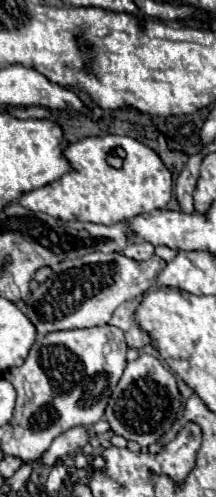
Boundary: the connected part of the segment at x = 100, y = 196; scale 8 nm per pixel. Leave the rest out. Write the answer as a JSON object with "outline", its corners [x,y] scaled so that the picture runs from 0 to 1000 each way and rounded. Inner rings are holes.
{"outline":[[[583,272],[398,276],[296,300],[306,320],[343,336],[343,348],[287,352],[269,364],[111,388],[93,412],[148,425],[222,429],[287,445],[417,445],[454,453],[528,453],[593,445],[620,433],[759,421],[796,396],[796,352],[750,320],[667,288]],[[519,300],[574,300],[574,336],[528,340],[491,316]]]}

